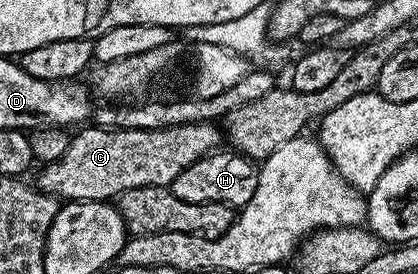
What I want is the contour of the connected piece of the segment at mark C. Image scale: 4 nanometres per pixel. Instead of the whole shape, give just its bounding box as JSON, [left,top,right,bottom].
[37,121,221,201]

